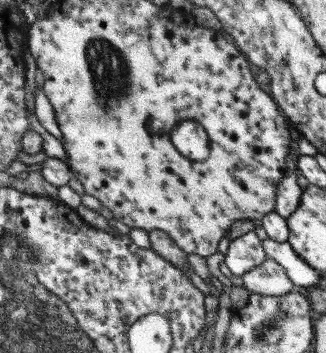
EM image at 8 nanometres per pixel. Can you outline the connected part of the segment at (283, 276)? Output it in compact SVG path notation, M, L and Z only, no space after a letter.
M266 258L260 265L240 276L242 286L250 293L281 296L295 290L285 269L274 260Z

